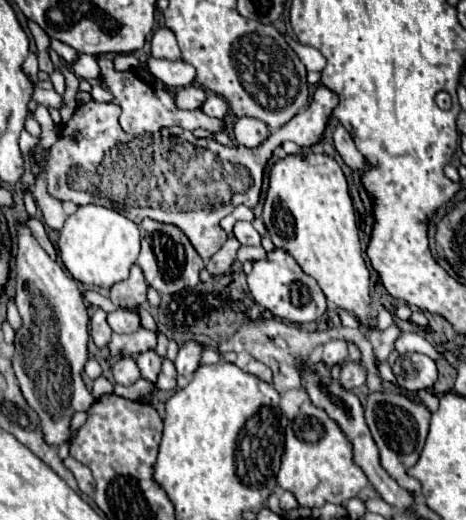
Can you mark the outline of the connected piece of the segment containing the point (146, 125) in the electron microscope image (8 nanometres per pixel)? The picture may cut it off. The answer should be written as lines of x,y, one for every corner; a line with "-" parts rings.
99,59
99,67
101,67
101,81
103,85
115,95
115,101
121,105
123,113
121,113
121,127
123,131
127,131
129,135
143,135
143,133
153,133
159,131
161,127
169,127
169,125
179,125
183,129
211,129
211,131
225,131
225,123
223,119
215,119
215,117
207,117
203,115
201,109
195,111
183,111
175,105
175,99
165,91
159,89
159,93
153,91
153,87
149,87
147,83
143,83
135,73
119,73
113,69
113,63
109,59

